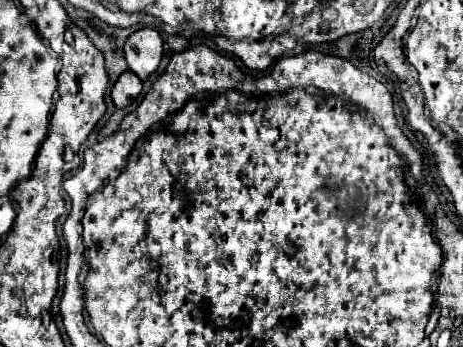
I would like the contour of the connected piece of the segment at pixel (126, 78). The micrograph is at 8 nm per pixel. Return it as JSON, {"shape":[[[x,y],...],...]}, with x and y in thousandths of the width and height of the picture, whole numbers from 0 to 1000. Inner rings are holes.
{"shape":[[[272,205],[251,233],[251,245],[242,256],[242,285],[246,285],[251,308],[272,308],[285,297],[285,285],[294,285],[302,274],[302,262],[307,262],[307,233],[285,205]]]}

